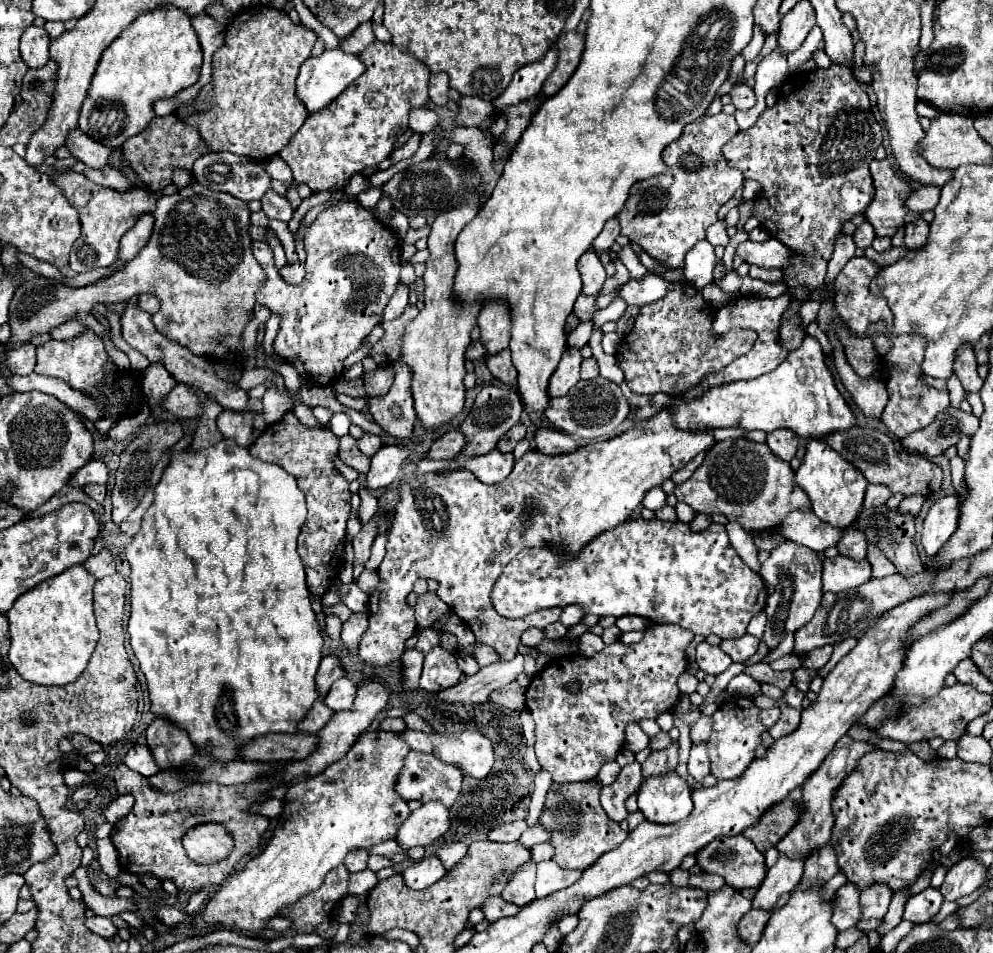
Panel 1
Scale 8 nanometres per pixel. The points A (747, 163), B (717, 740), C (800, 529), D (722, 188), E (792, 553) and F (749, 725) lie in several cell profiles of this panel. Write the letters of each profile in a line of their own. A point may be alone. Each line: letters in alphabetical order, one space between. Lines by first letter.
A
B F
C
D
E

